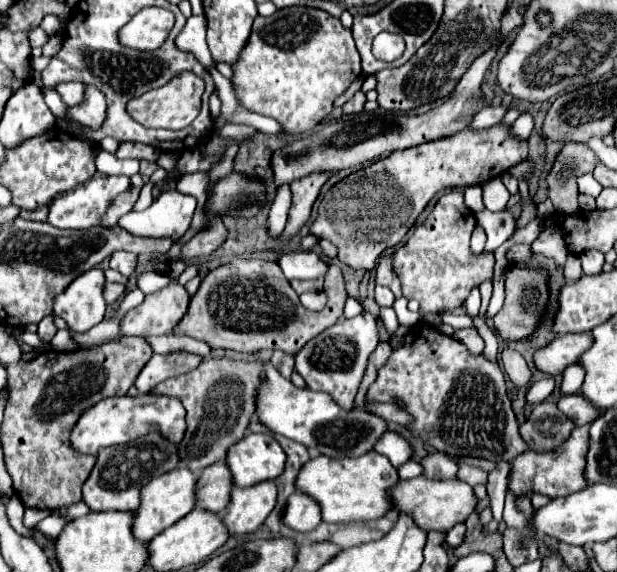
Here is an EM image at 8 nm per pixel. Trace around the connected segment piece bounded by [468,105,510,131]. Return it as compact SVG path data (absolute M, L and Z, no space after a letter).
M498 106L498 107L488 107L474 115L472 122L468 124L469 129L476 131L485 128L489 128L495 124L498 124L504 115L509 110L509 106Z

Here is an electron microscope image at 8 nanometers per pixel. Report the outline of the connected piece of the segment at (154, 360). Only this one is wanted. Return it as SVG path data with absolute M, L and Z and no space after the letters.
M154 354L146 366L142 368L142 372L138 374L136 380L136 388L140 390L140 394L146 394L148 390L152 390L156 384L164 382L166 378L172 376L180 376L186 374L190 370L194 370L198 364L202 362L200 356L196 354L172 354L172 356L162 356L162 354Z

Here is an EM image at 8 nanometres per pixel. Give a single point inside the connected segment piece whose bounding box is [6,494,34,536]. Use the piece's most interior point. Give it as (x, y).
(15, 509)

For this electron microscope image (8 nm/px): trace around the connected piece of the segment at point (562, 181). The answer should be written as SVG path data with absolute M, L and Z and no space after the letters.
M566 142L560 156L550 170L548 182L548 198L554 202L556 212L574 214L580 212L578 206L578 186L576 178L592 172L596 168L598 156L586 144Z

